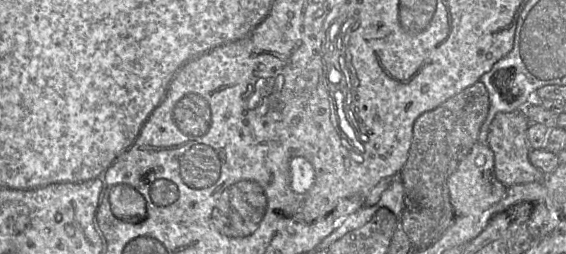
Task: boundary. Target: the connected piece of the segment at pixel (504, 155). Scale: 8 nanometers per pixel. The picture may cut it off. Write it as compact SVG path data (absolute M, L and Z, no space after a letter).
M524 110L497 113L489 126L488 146L494 154L494 170L496 178L507 188L544 180L544 173L529 160L531 147L527 130L529 120Z

